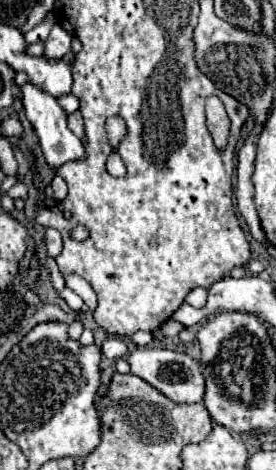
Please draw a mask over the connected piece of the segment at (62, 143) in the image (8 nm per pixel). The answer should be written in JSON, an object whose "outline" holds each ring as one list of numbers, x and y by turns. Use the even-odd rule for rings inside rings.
{"outline":[[25,82,21,86,21,102,25,108,27,120,33,124,33,128,39,134,41,148,43,148,43,154,45,154,45,160,49,162,49,166,59,168,61,164,65,164,69,160,77,160,79,156,83,156,81,140,67,128,67,112,63,112,63,108,59,108,57,100,51,94,43,92,33,82]]}

